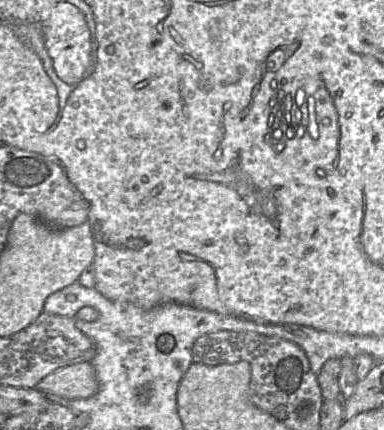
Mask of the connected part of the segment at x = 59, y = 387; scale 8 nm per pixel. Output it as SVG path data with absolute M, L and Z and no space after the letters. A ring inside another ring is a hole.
M78 362L49 373L35 388L42 393L55 394L66 399L78 399L95 395L99 385L91 362Z

